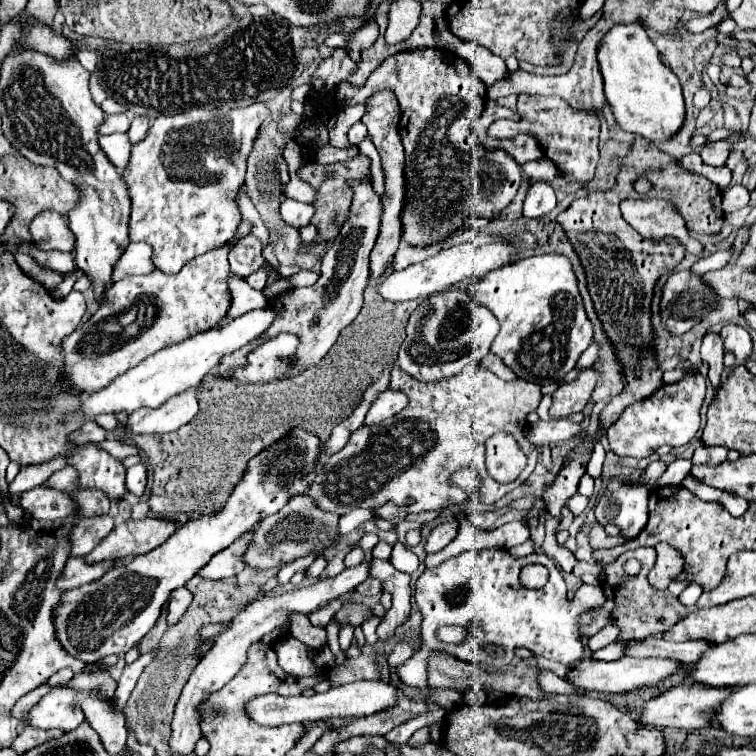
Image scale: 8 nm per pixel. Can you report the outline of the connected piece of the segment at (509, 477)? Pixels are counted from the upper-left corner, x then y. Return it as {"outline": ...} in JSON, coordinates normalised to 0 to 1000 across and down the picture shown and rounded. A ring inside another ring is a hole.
{"outline":[[[661,571],[653,574],[646,587],[643,587],[643,616],[646,616],[646,627],[651,632],[656,632],[659,638],[677,638],[685,632],[685,627],[693,622],[696,616],[696,603],[690,598],[690,593],[685,590],[685,585]]]}

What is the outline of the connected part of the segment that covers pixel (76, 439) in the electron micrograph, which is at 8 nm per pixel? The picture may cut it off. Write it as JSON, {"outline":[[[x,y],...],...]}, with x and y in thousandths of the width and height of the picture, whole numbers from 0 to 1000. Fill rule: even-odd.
{"outline":[[[116,556],[106,569],[101,569],[101,571],[95,571],[93,577],[90,577],[90,582],[95,585],[95,587],[114,587],[114,585],[135,585],[140,579],[140,569],[138,566],[132,566],[132,563],[127,563],[127,558],[122,558],[122,556]]]}

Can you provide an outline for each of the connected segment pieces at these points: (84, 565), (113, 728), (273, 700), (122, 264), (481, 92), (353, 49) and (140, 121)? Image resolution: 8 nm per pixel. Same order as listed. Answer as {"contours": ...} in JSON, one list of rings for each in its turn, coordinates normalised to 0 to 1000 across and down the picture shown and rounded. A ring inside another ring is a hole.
{"contours":[[[[108,735],[90,738],[90,746],[85,749],[85,757],[79,762],[79,778],[95,780],[95,778],[119,772],[119,770],[130,767],[132,762],[138,762],[138,757],[143,757],[151,749],[156,749],[151,741],[135,741],[127,746],[116,746]]],[[[112,923],[106,933],[111,937],[119,960],[132,971],[132,979],[138,981],[143,997],[156,997],[159,989],[164,989],[169,974],[161,944],[151,944],[143,926],[132,929],[132,926]]],[[[479,899],[479,902],[437,910],[431,918],[415,918],[410,923],[405,921],[376,923],[370,918],[349,918],[328,931],[328,944],[349,960],[373,960],[373,958],[386,958],[386,955],[407,958],[407,955],[418,955],[423,950],[439,950],[439,947],[479,950],[479,947],[492,947],[492,944],[516,939],[524,931],[526,931],[524,910],[519,905],[511,905],[505,899]]],[[[172,323],[159,344],[153,347],[153,354],[148,357],[148,373],[156,373],[159,368],[167,368],[172,362],[196,362],[204,357],[204,349],[198,344],[201,328],[196,323]]],[[[542,66],[513,74],[484,106],[481,114],[450,108],[444,135],[468,140],[500,116],[524,122],[532,156],[529,183],[534,190],[534,275],[529,283],[532,320],[542,325],[571,325],[616,299],[619,286],[646,286],[651,291],[680,265],[688,246],[688,220],[669,198],[646,198],[635,190],[622,164],[635,156],[643,135],[643,116],[622,98],[608,74],[582,66]],[[590,153],[606,153],[593,159]]],[[[492,24],[484,29],[479,37],[471,41],[468,53],[463,61],[458,61],[458,69],[466,79],[476,79],[476,69],[491,62],[501,46],[501,37],[497,28]]],[[[177,156],[177,159],[175,159],[175,164],[172,164],[172,169],[169,169],[172,190],[183,190],[183,188],[193,180],[196,161],[198,161],[198,159],[190,159],[190,156]]]]}

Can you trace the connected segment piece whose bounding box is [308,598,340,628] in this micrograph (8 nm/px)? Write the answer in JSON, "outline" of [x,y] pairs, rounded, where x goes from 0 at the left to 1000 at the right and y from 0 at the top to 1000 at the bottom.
{"outline":[[[444,791],[444,794],[437,796],[437,799],[431,799],[429,804],[413,810],[413,815],[407,815],[407,817],[410,817],[410,825],[429,831],[429,828],[439,820],[439,815],[442,815],[447,807],[450,807],[450,791]]]}

